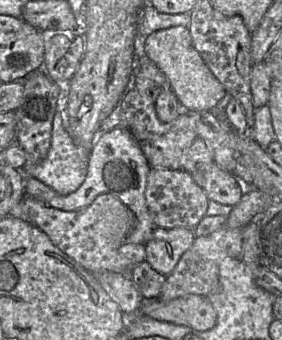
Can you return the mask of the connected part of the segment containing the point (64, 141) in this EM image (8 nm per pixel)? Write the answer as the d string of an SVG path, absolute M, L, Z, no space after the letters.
M61 84L61 87L62 92L52 121L51 144L47 156L36 165L25 166L22 171L25 176L34 177L65 196L75 192L84 182L88 173L90 152L77 146L69 132L62 126L61 112L67 107L68 84Z

